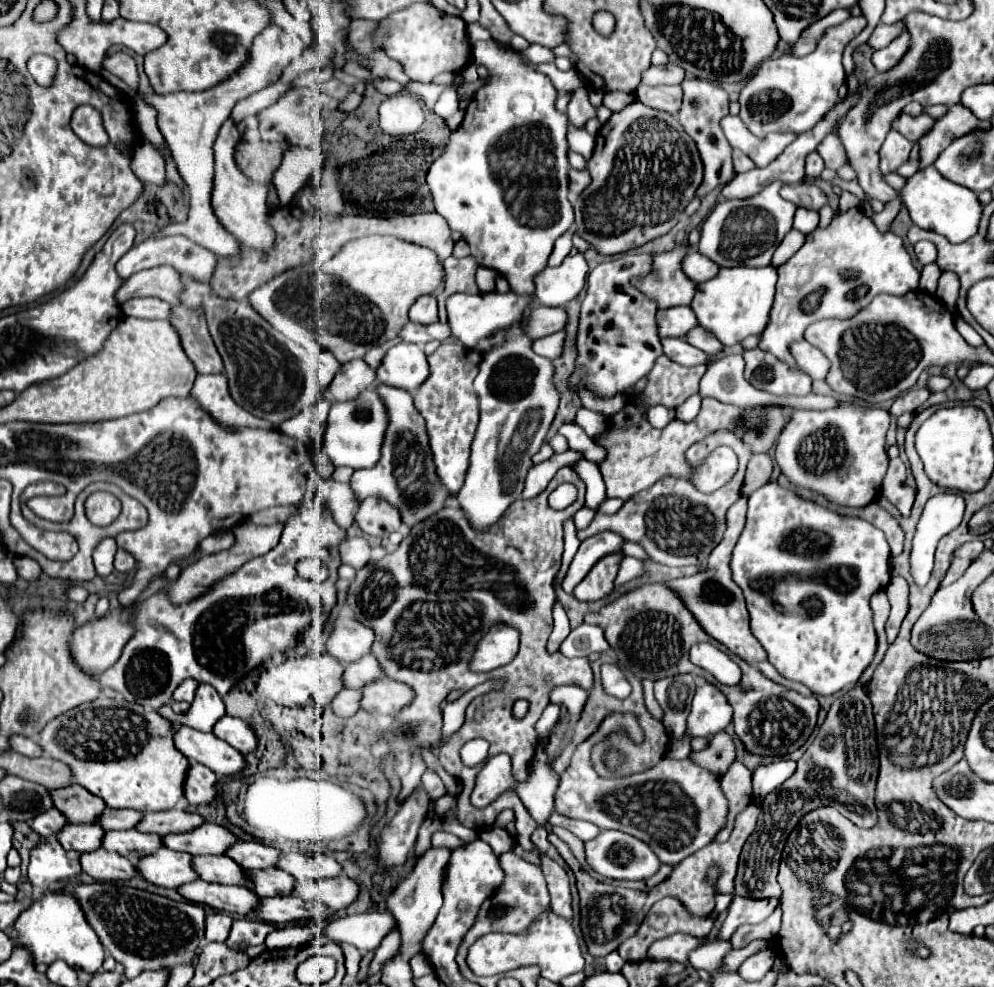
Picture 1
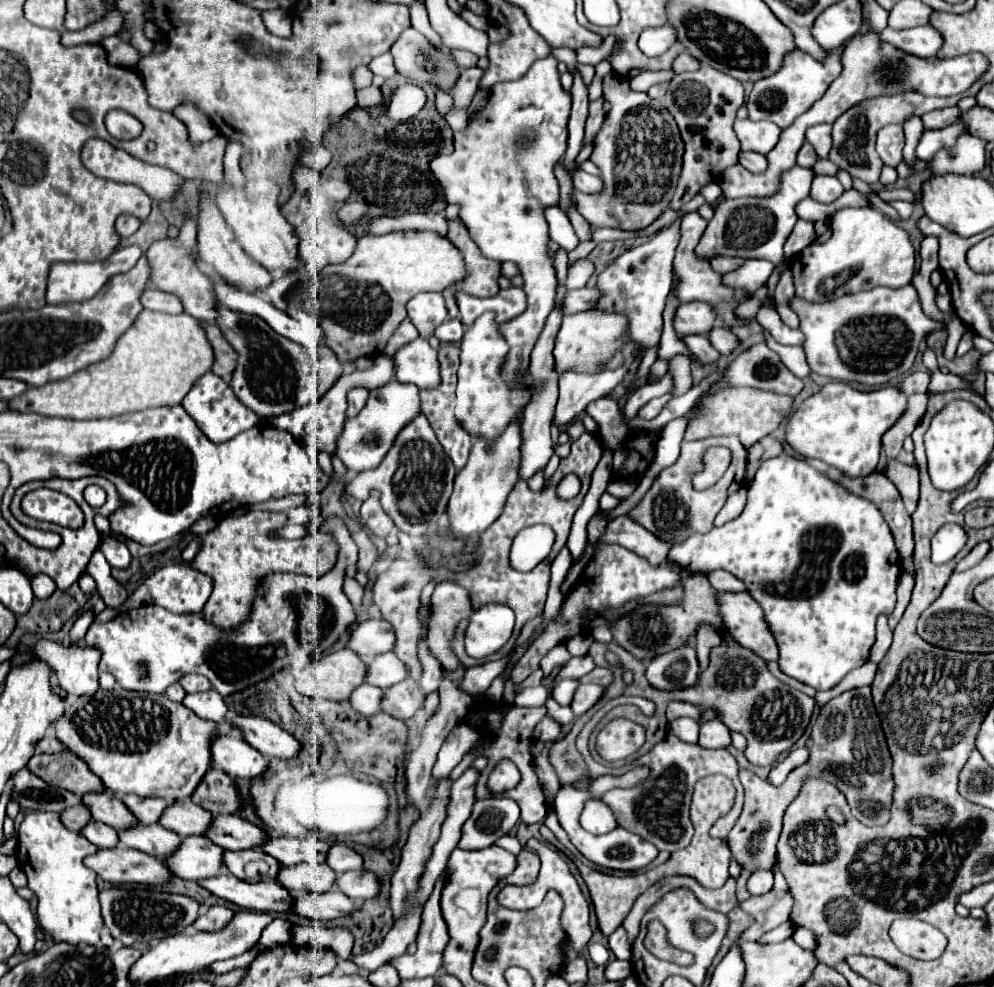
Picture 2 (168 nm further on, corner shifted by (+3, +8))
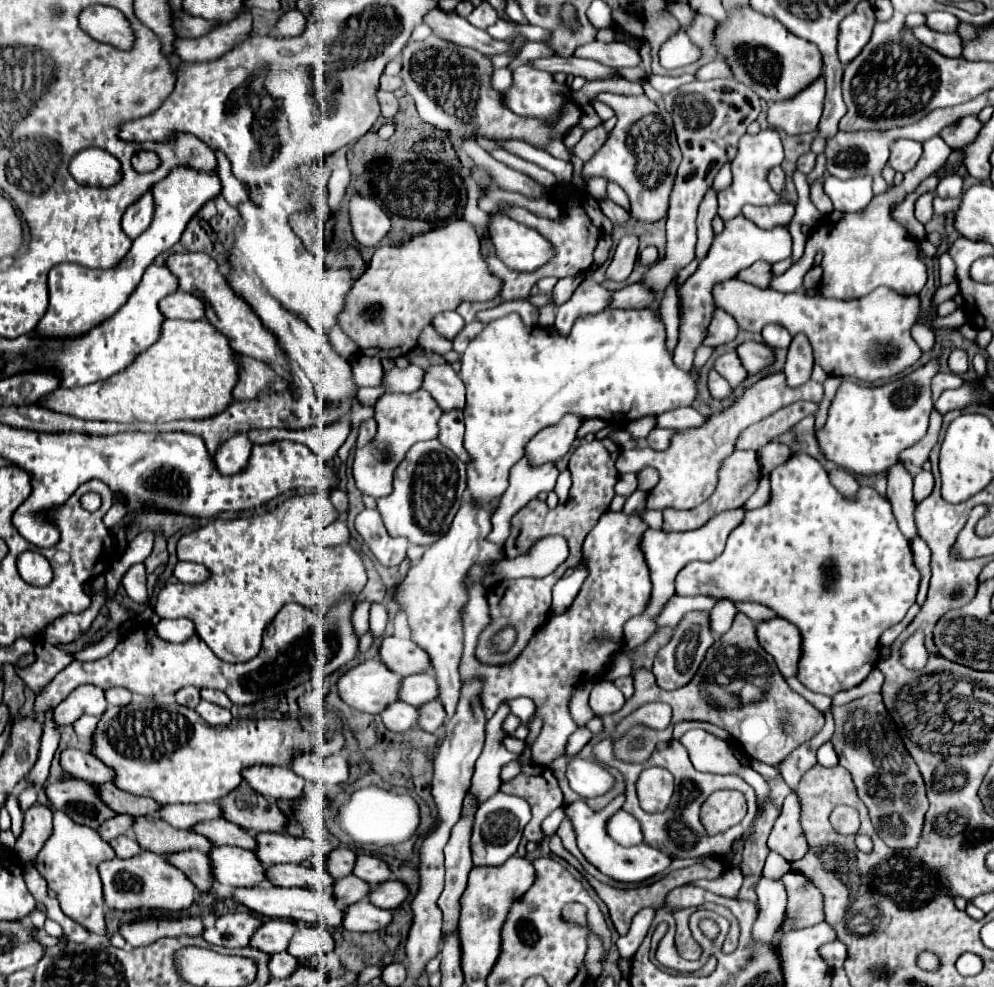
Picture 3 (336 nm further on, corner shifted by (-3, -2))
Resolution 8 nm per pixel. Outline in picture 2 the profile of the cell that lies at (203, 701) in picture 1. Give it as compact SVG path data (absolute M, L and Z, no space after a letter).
M216 690L198 692L198 694L186 694L182 704L188 706L190 710L194 710L196 716L200 716L204 720L222 722L224 716L226 716L226 704L224 704L222 696Z

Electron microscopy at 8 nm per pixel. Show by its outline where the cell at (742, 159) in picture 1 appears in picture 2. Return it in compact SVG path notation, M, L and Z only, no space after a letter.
M740 152L740 164L750 172L764 172L764 168L768 168L766 156L756 152Z

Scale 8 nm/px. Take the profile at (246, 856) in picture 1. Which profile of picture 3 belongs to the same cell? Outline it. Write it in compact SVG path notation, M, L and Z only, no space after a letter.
M338 848L338 850L332 850L330 854L330 874L334 878L342 878L346 874L352 874L352 866L354 866L354 860L356 860L356 852L352 848Z

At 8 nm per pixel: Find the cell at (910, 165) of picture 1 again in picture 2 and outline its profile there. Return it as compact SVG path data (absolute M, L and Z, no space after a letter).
M956 122L948 128L942 128L942 130L926 130L918 148L916 148L916 154L920 160L924 162L930 162L934 158L936 152L940 150L950 150L956 146L956 140L966 132L966 126L962 122Z

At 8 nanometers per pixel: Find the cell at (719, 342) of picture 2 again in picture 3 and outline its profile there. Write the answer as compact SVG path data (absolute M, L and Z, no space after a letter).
M744 342L736 348L736 354L742 362L742 366L748 370L748 374L756 374L762 368L770 366L774 356L772 356L772 348L766 344L758 344L758 342Z

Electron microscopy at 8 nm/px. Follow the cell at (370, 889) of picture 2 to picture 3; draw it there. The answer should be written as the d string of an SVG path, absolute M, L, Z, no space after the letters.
M386 880L380 886L372 886L368 900L384 910L394 910L398 908L404 900L408 898L408 888L406 884L398 882L398 880Z

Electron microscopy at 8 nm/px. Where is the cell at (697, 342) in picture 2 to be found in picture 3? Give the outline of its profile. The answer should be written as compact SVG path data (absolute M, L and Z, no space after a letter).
M728 352L728 354L722 354L720 358L716 358L716 372L728 380L730 386L738 386L746 376L748 372L742 368L738 356L734 352Z

